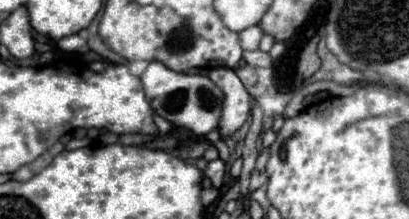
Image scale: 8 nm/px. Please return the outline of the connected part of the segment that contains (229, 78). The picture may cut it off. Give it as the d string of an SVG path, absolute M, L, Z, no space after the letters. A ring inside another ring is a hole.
M213 68L209 70L209 78L223 90L223 114L221 114L221 136L231 136L237 128L241 128L251 114L253 96L247 92L235 70L231 68Z

